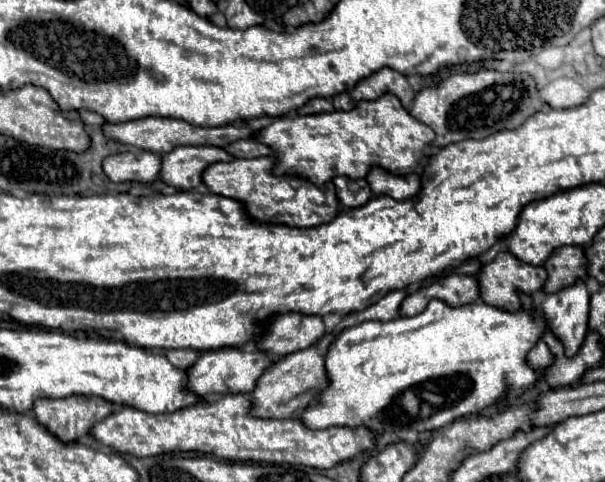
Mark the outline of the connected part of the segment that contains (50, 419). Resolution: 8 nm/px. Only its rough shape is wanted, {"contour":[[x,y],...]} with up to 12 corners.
{"contour":[[97,396],[39,398],[35,420],[71,444],[111,414]]}

